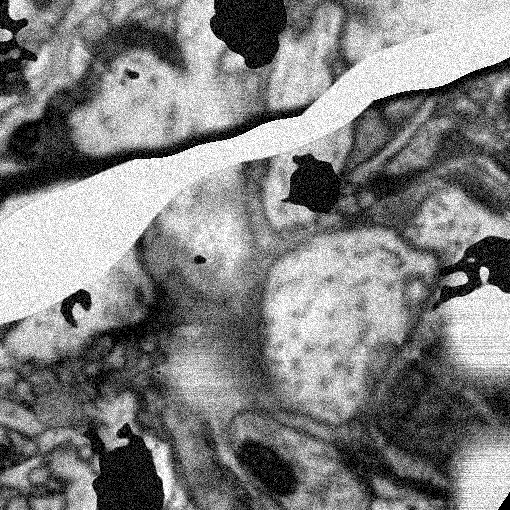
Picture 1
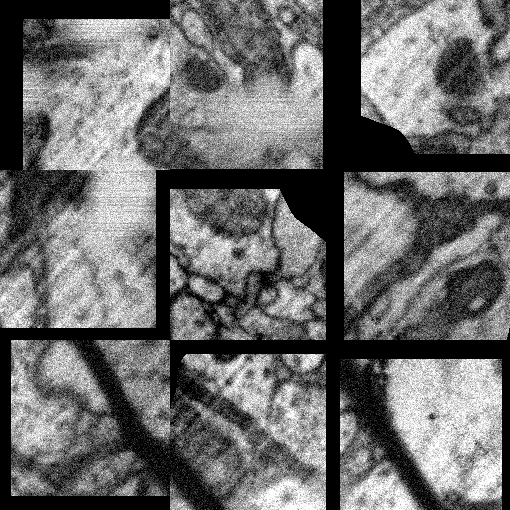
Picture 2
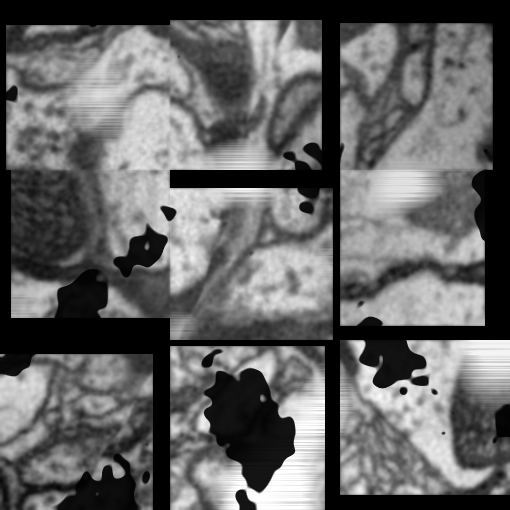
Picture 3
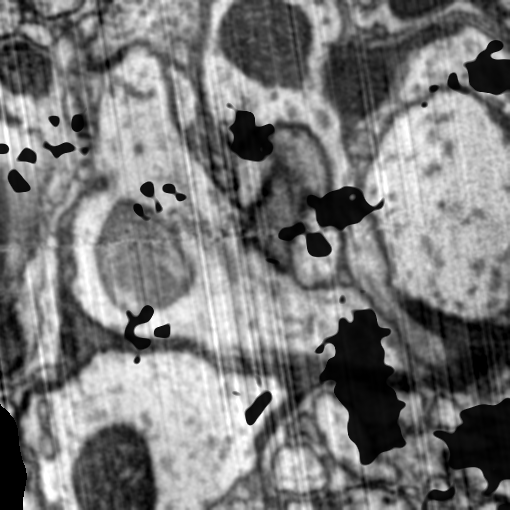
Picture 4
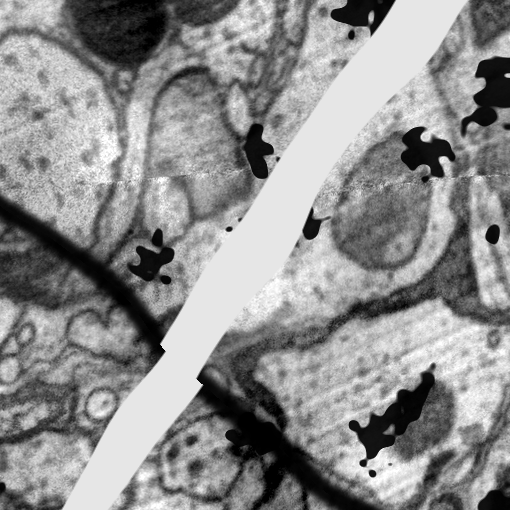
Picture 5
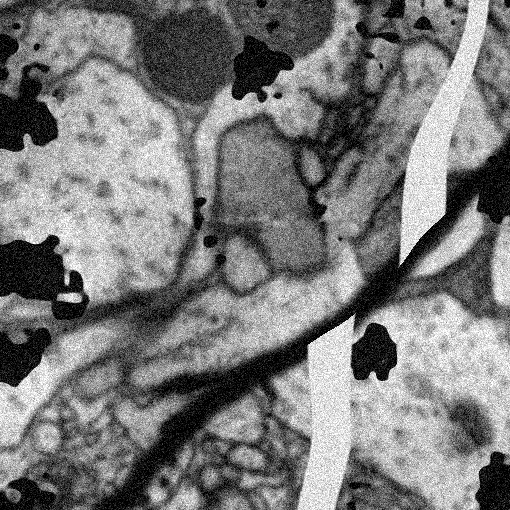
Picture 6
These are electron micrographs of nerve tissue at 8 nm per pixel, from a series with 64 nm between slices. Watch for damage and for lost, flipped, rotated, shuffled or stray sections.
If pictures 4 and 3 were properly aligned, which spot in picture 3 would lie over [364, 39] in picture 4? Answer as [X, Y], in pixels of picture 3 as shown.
[223, 31]

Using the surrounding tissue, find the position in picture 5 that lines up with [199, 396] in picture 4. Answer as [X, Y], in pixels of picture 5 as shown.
[340, 359]

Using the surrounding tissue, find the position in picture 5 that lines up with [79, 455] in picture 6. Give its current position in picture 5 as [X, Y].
[45, 382]

